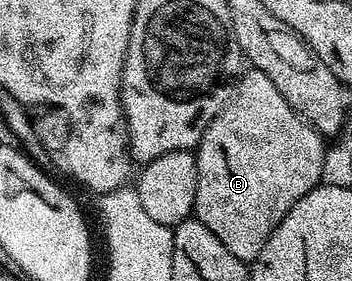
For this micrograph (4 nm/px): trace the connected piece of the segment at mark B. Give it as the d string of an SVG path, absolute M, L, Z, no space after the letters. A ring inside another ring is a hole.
M248 69L238 79L235 97L205 128L194 151L197 160L194 217L233 256L250 264L265 248L277 224L285 220L289 208L320 185L326 154L324 135L317 133L290 106L265 72Z

